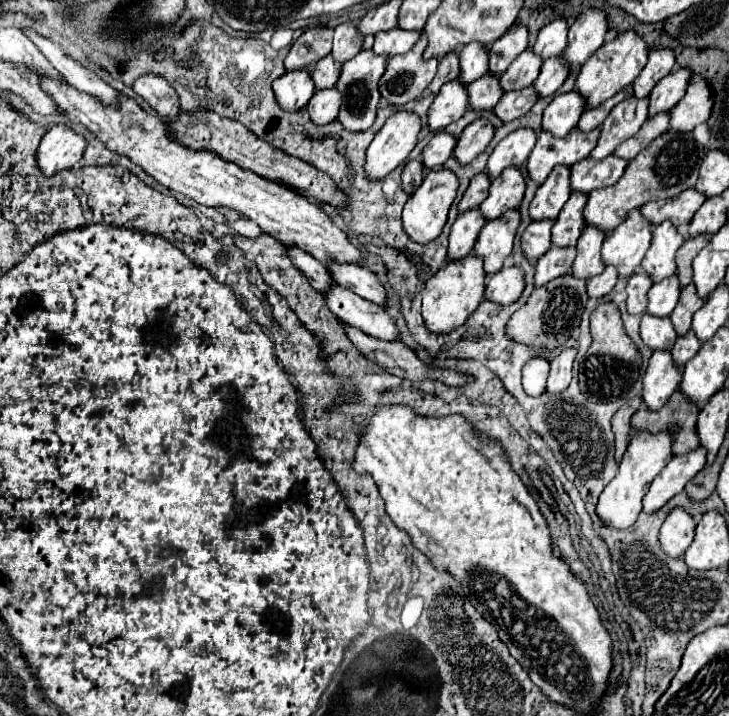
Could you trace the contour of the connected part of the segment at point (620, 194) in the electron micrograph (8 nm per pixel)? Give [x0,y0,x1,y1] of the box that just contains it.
[584,133,704,233]

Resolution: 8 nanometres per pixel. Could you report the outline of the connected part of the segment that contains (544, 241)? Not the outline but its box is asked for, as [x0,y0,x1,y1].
[522,221,554,263]

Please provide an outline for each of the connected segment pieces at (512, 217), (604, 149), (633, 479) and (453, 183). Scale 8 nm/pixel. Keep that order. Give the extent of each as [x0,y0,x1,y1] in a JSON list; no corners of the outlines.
[[472,209,520,275],[590,97,648,159],[596,431,672,529],[402,169,458,245]]

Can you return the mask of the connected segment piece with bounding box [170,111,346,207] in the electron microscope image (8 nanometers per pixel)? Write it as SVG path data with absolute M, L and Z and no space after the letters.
M198 111L198 113L188 115L188 119L186 119L186 113L182 113L176 121L172 121L170 129L172 129L174 139L178 143L190 145L192 149L210 149L210 151L218 153L222 159L232 161L236 165L242 165L244 169L250 169L250 171L258 173L264 179L278 181L278 183L282 183L286 187L296 189L304 197L314 197L316 201L332 205L332 207L338 207L338 205L346 203L344 193L336 189L334 181L326 173L318 171L312 165L304 163L302 159L286 155L284 151L280 151L280 149L272 147L270 143L258 139L254 133L250 133L238 121L224 119L224 117L220 117L220 115L212 113L212 111Z

